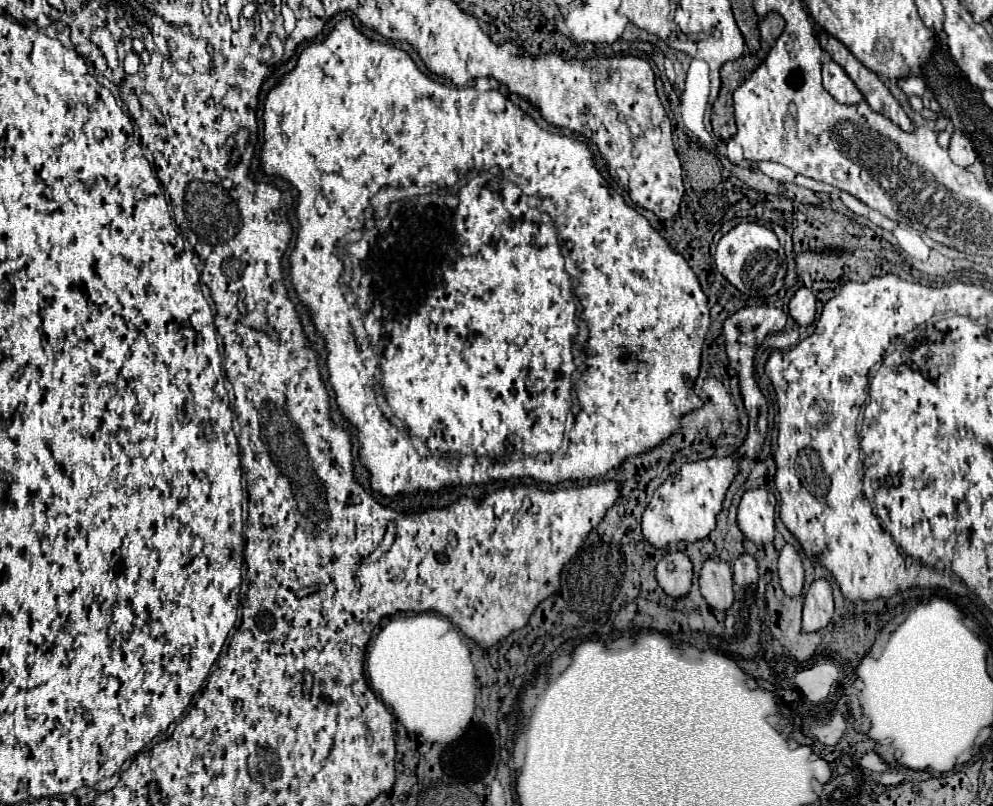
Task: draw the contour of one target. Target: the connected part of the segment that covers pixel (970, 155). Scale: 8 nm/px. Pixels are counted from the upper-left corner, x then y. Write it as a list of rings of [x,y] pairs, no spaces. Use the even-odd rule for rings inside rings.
[[[959,130],[953,132],[951,146],[949,146],[949,156],[951,156],[951,160],[953,160],[957,166],[963,166],[963,168],[971,166],[971,164],[975,162],[975,158],[977,158],[977,154],[975,154],[971,142],[969,142]]]

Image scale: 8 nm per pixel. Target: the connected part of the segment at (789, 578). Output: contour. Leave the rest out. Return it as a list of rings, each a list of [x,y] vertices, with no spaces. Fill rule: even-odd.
[[[785,546],[779,554],[779,580],[789,598],[799,598],[803,590],[803,564],[793,546]]]

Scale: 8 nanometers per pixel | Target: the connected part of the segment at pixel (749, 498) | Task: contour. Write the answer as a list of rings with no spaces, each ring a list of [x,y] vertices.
[[[763,488],[747,490],[737,508],[737,526],[755,544],[769,544],[775,536],[775,496]]]

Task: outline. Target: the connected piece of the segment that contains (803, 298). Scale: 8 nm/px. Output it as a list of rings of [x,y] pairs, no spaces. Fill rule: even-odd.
[[[799,288],[789,300],[789,314],[799,326],[809,326],[815,320],[815,296],[809,288]]]

